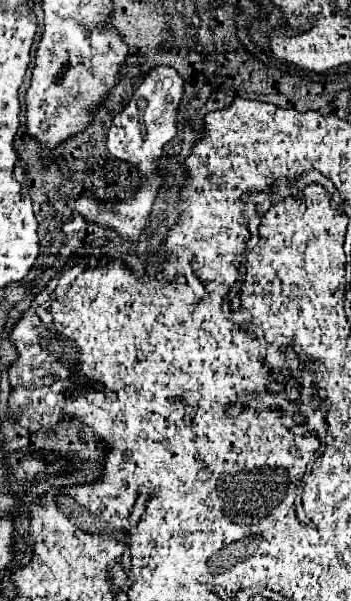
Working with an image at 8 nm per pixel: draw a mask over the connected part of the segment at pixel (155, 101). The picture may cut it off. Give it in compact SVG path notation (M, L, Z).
M161 65L143 79L143 83L135 89L131 101L125 105L125 109L115 115L107 137L107 149L115 159L131 163L137 169L141 183L133 197L115 201L109 207L97 197L79 197L73 203L73 211L79 213L87 223L95 223L105 229L111 229L123 239L135 243L139 241L143 231L149 227L149 215L153 203L165 181L165 173L163 169L159 169L159 159L163 155L163 145L177 135L177 111L179 111L181 97L183 97L183 79L175 69Z

